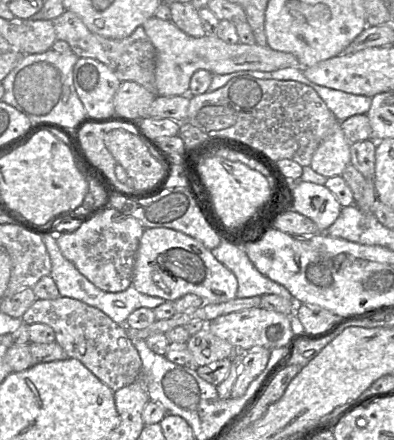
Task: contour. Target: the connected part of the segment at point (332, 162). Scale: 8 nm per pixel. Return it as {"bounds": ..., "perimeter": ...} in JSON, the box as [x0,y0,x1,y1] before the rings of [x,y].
{"bounds":[311,122,351,178],"perimeter":[[[336,122],[316,149],[311,168],[326,178],[342,175],[351,163],[350,145],[341,128],[341,122]]]}

